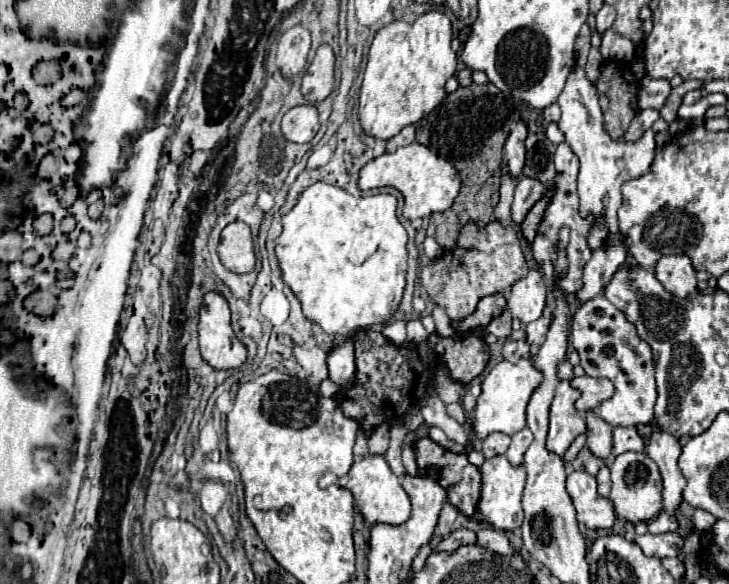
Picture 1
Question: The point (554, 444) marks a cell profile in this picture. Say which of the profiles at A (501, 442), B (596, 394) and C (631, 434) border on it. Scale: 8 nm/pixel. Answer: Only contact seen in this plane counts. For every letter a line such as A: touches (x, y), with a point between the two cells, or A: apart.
A: apart
B: touches (577, 398)
C: apart

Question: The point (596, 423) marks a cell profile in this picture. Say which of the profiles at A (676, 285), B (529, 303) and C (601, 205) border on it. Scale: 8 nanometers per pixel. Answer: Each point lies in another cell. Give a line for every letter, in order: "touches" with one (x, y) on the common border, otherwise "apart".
A: apart
B: apart
C: apart

